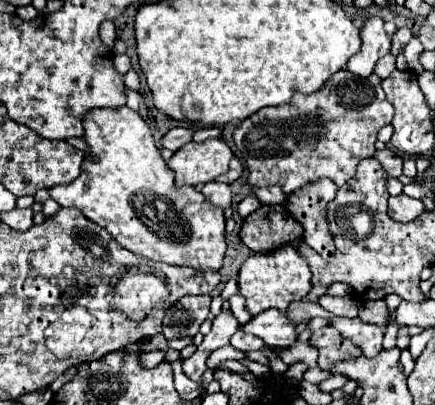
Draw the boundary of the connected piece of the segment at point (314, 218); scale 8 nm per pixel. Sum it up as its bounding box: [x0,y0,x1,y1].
[286,179,338,259]

